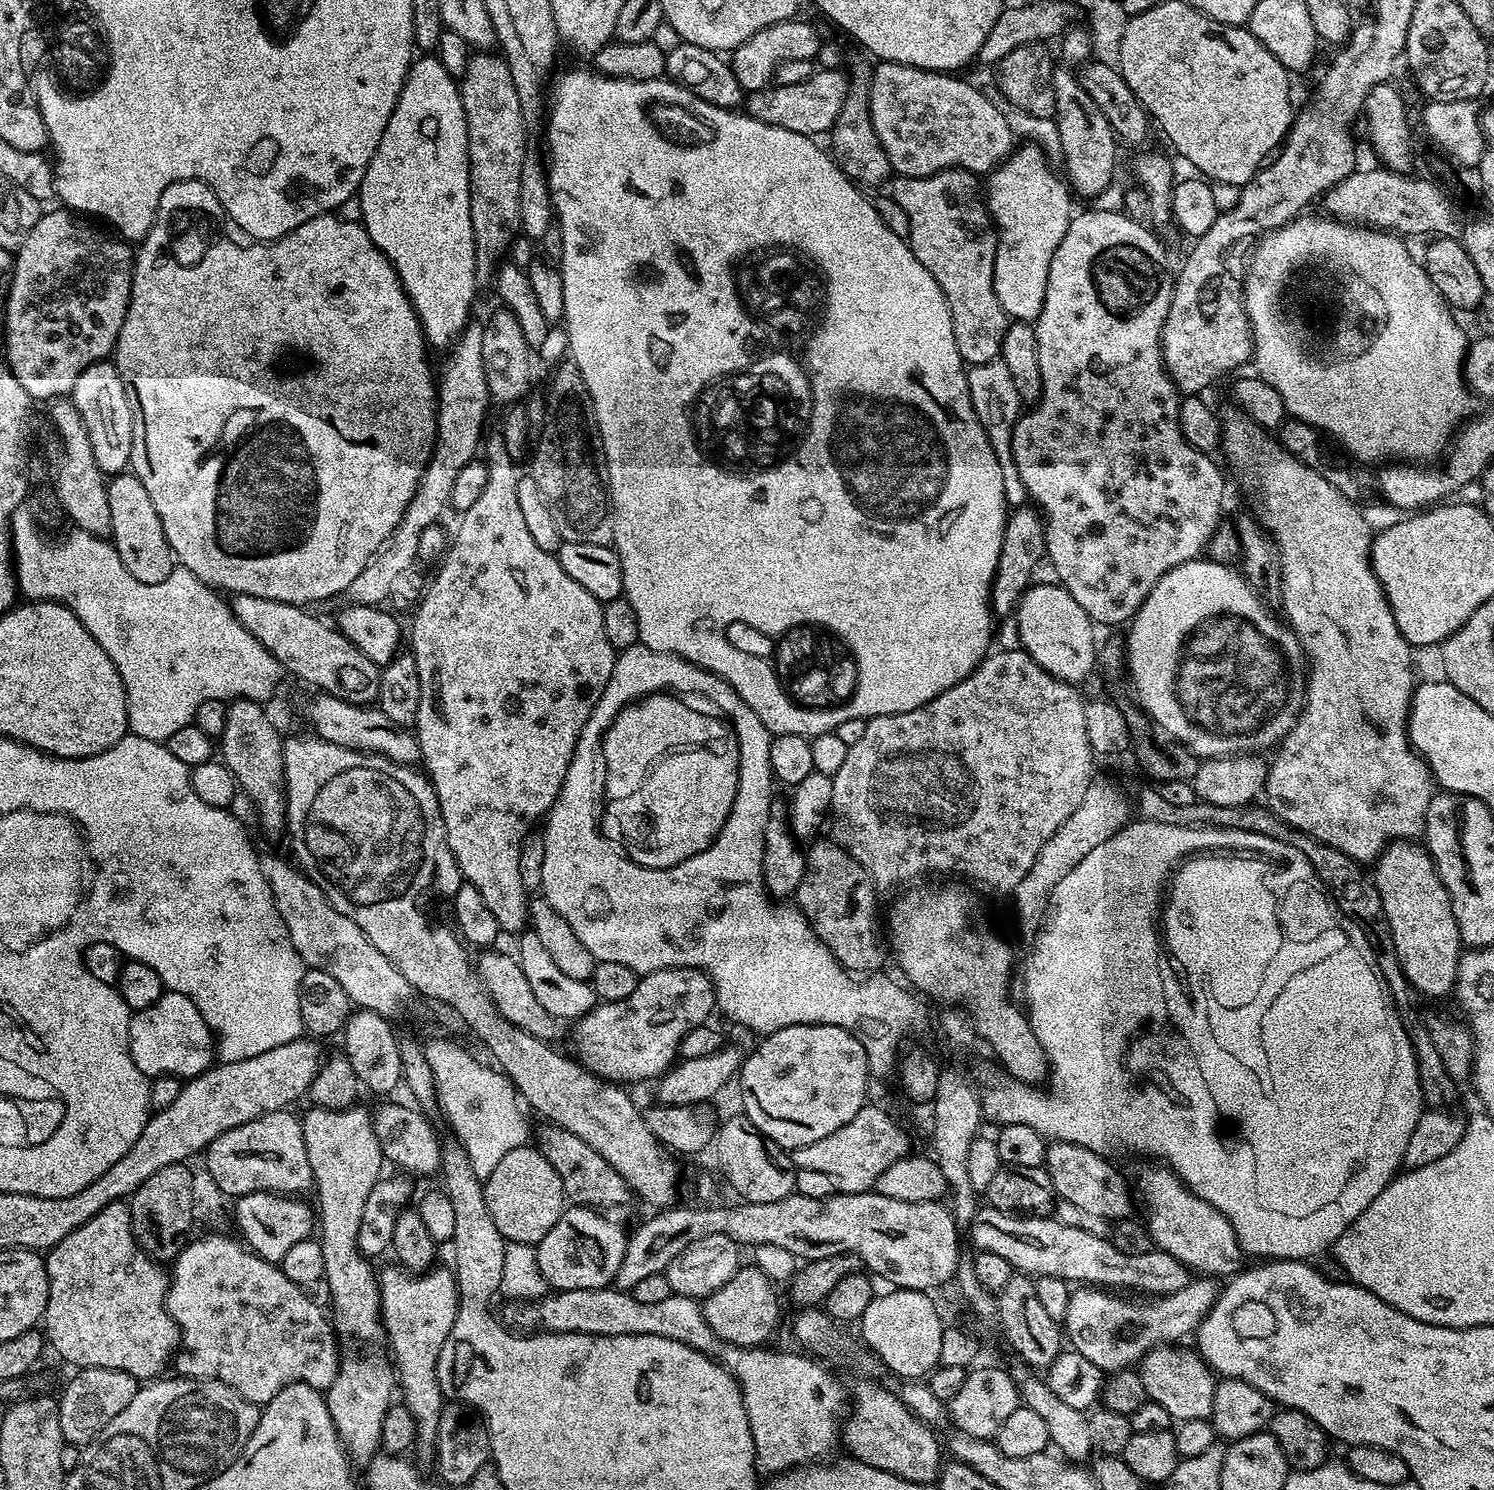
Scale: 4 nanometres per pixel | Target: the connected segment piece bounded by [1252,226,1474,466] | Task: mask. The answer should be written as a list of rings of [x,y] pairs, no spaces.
[[[1366,226],[1364,231],[1360,232],[1360,256],[1372,256],[1372,260],[1376,260],[1376,280],[1372,280],[1372,284],[1376,284],[1376,288],[1380,288],[1380,292],[1384,292],[1384,304],[1388,304],[1388,328],[1384,328],[1384,336],[1380,336],[1380,340],[1376,340],[1376,348],[1372,348],[1372,352],[1368,352],[1368,356],[1360,356],[1360,360],[1352,360],[1352,364],[1348,364],[1348,360],[1344,360],[1344,364],[1324,364],[1324,357],[1315,351],[1310,352],[1309,343],[1296,344],[1296,332],[1292,332],[1292,328],[1288,328],[1288,324],[1264,324],[1264,320],[1256,320],[1256,323],[1252,325],[1252,360],[1254,365],[1256,364],[1255,375],[1261,376],[1266,382],[1270,382],[1270,386],[1274,386],[1274,390],[1278,390],[1278,395],[1284,403],[1285,413],[1291,419],[1301,420],[1302,423],[1309,424],[1311,428],[1317,428],[1321,433],[1327,434],[1337,445],[1340,443],[1345,448],[1341,449],[1349,457],[1368,466],[1375,465],[1375,460],[1384,460],[1380,462],[1435,461],[1432,459],[1436,455],[1439,457],[1449,447],[1450,441],[1462,421],[1471,417],[1474,412],[1472,409],[1474,397],[1468,391],[1468,385],[1465,384],[1463,378],[1464,357],[1468,354],[1469,337],[1464,337],[1463,330],[1456,325],[1456,320],[1452,317],[1455,315],[1444,303],[1444,299],[1437,294],[1434,282],[1430,282],[1423,263],[1417,257],[1415,260],[1403,243],[1407,244],[1399,235],[1383,230]]]

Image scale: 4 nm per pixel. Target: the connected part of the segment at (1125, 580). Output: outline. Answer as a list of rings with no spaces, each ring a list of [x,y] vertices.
[[[1091,210],[1092,212],[1077,211],[1073,215],[1070,226],[1066,230],[1066,238],[1062,238],[1062,242],[1058,242],[1058,250],[1054,250],[1054,258],[1050,262],[1050,274],[1046,278],[1046,298],[1042,302],[1042,314],[1034,321],[1036,329],[1036,337],[1038,338],[1038,370],[1042,370],[1042,394],[1040,395],[1040,403],[1029,407],[1027,411],[1021,415],[1016,421],[1014,430],[1012,431],[1012,453],[1014,454],[1014,466],[1018,466],[1018,478],[1022,482],[1024,492],[1032,495],[1031,503],[1042,513],[1044,518],[1044,550],[1046,553],[1047,563],[1052,563],[1052,568],[1056,571],[1055,579],[1061,588],[1065,588],[1070,594],[1070,598],[1074,598],[1074,602],[1078,602],[1078,606],[1082,606],[1082,610],[1086,610],[1086,614],[1092,619],[1093,625],[1100,624],[1124,624],[1127,625],[1135,616],[1136,611],[1142,606],[1142,602],[1152,593],[1156,583],[1163,578],[1170,570],[1174,570],[1178,566],[1182,566],[1186,562],[1197,559],[1205,551],[1208,541],[1211,540],[1213,533],[1222,522],[1220,511],[1224,508],[1224,476],[1220,473],[1218,465],[1212,461],[1213,457],[1207,452],[1200,452],[1194,446],[1190,446],[1190,442],[1186,442],[1186,438],[1180,429],[1180,401],[1181,393],[1176,391],[1176,383],[1168,376],[1168,369],[1164,366],[1164,356],[1160,352],[1160,335],[1162,334],[1162,326],[1166,322],[1166,316],[1170,314],[1170,304],[1172,302],[1172,285],[1174,283],[1173,269],[1168,269],[1168,256],[1164,253],[1164,248],[1160,245],[1160,240],[1139,220],[1132,219],[1131,216],[1123,211],[1118,212],[1101,212],[1099,210]]]

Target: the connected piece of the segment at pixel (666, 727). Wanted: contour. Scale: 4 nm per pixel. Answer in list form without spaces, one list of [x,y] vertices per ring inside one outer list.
[[[665,691],[644,696],[625,706],[604,735],[605,800],[609,800],[610,794],[630,794],[652,768],[657,769],[648,781],[645,795],[648,807],[660,813],[660,846],[652,846],[650,852],[646,852],[648,856],[636,852],[634,858],[630,848],[625,848],[626,838],[622,838],[619,845],[628,859],[644,868],[672,868],[709,848],[729,817],[737,793],[734,787],[734,768],[738,768],[735,732],[719,715],[707,716],[680,700],[683,699],[679,695]]]

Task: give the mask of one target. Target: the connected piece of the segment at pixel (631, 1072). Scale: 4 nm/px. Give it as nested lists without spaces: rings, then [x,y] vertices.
[[[663,968],[641,975],[630,998],[622,1002],[606,1000],[595,1006],[597,1008],[589,1007],[575,1021],[576,1029],[572,1032],[572,1040],[576,1043],[575,1059],[606,1082],[619,1082],[628,1086],[631,1080],[655,1081],[677,1063],[682,1038],[686,1038],[686,1034],[690,1034],[690,1030],[699,1024],[709,1023],[708,1015],[716,1008],[716,992],[712,989],[712,979],[697,968]]]

